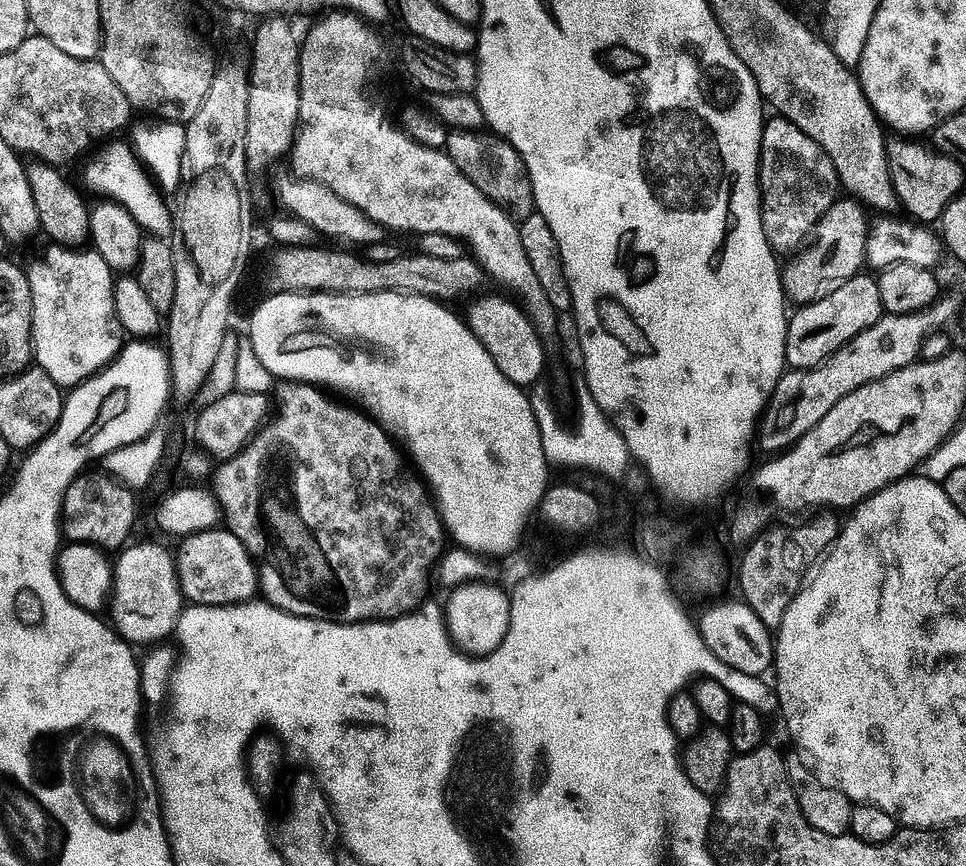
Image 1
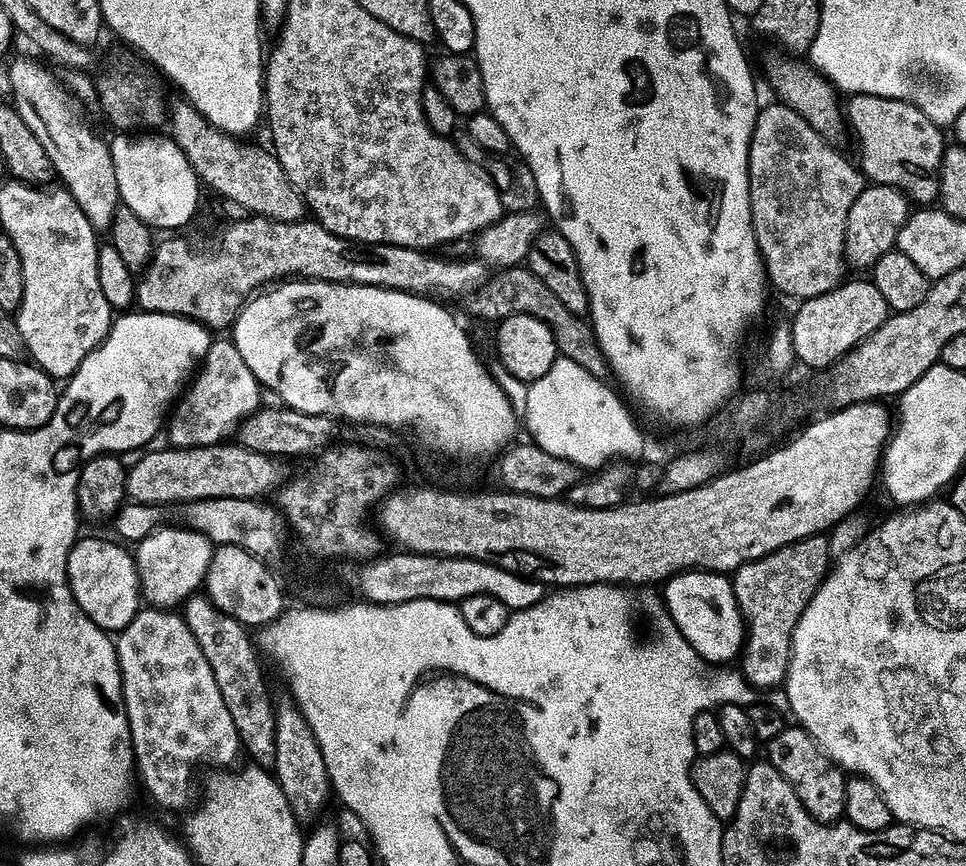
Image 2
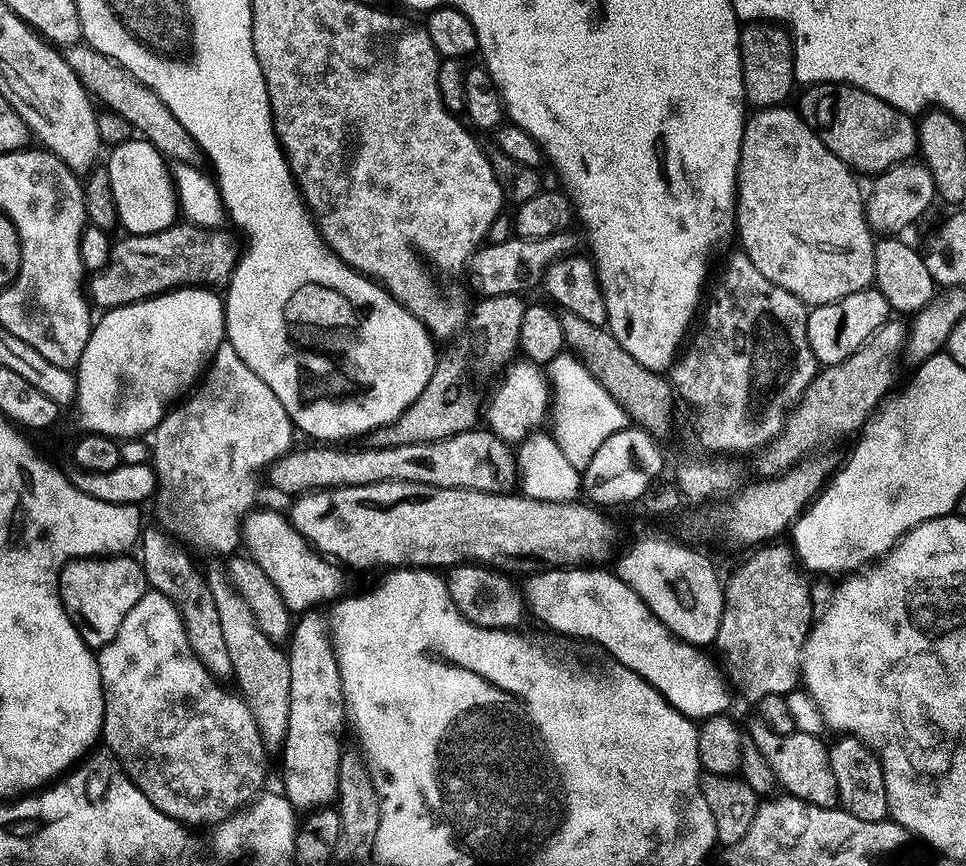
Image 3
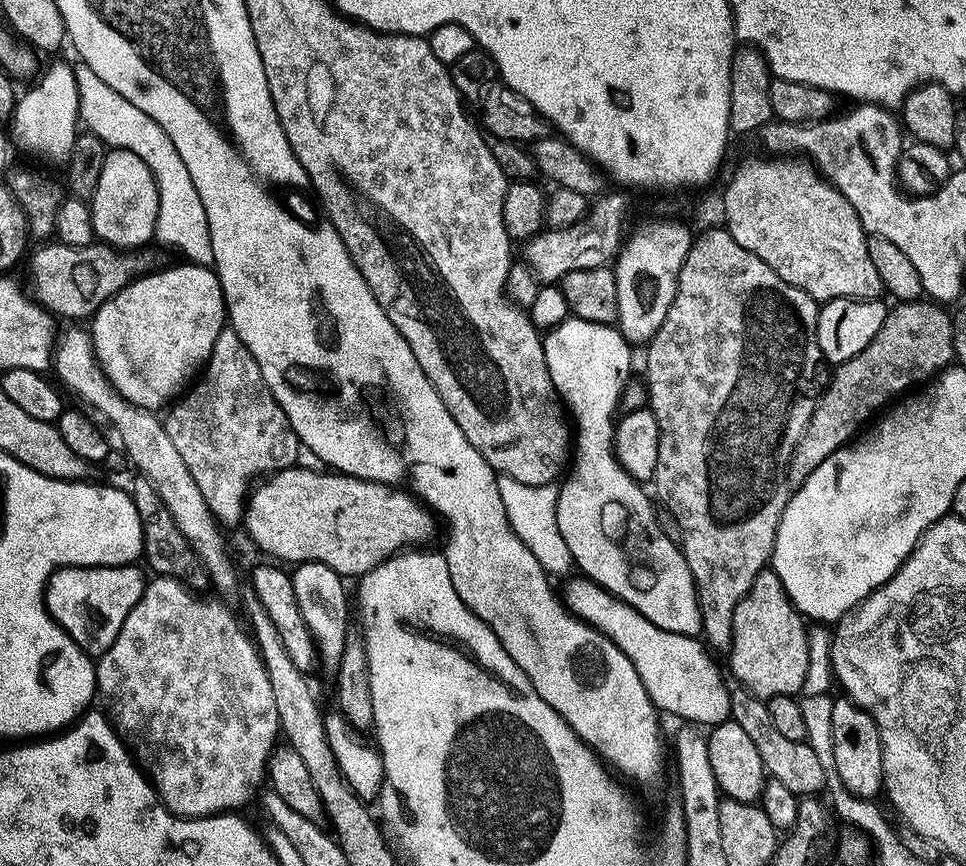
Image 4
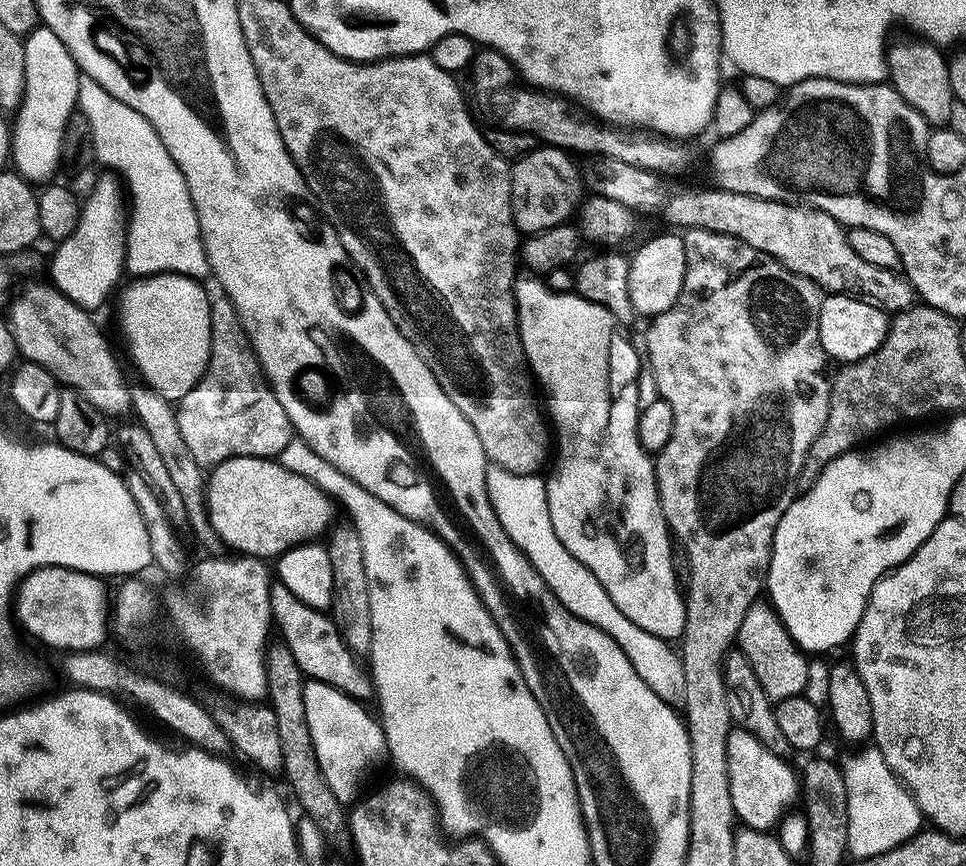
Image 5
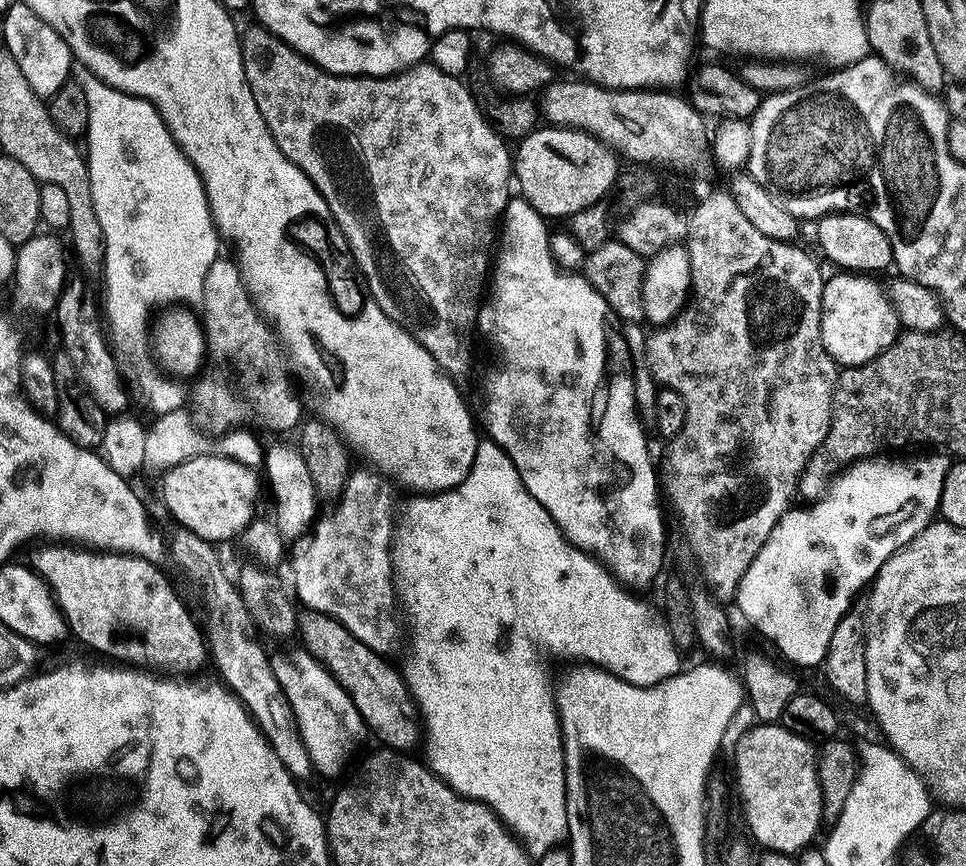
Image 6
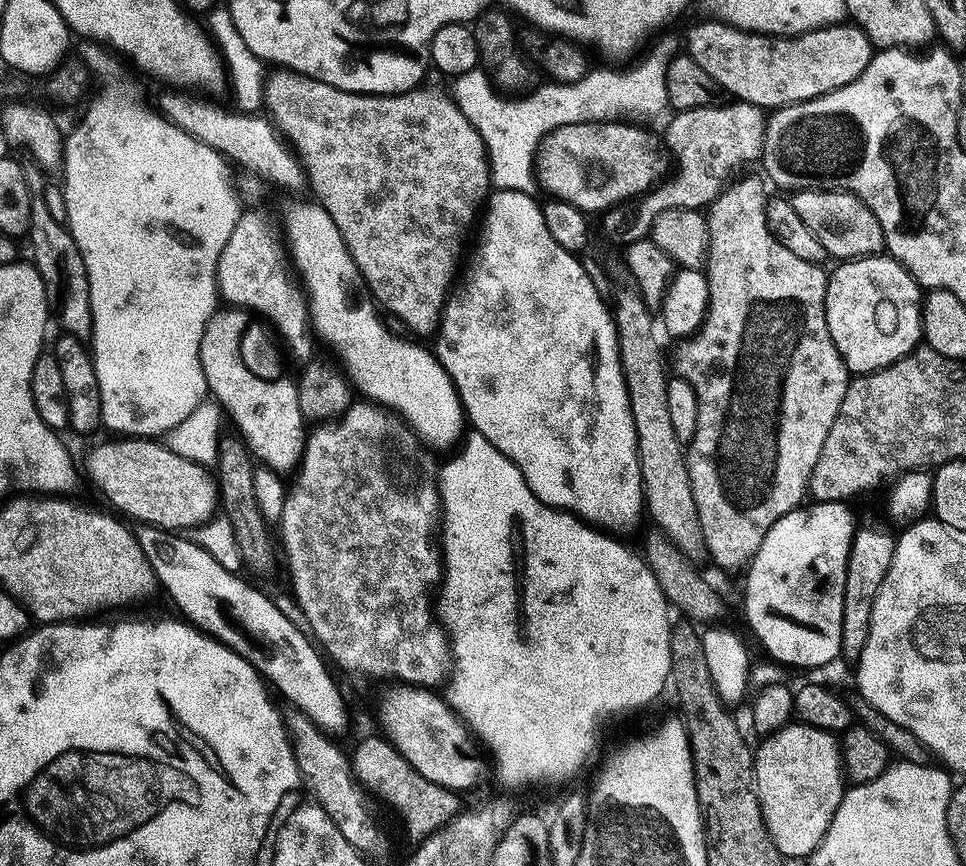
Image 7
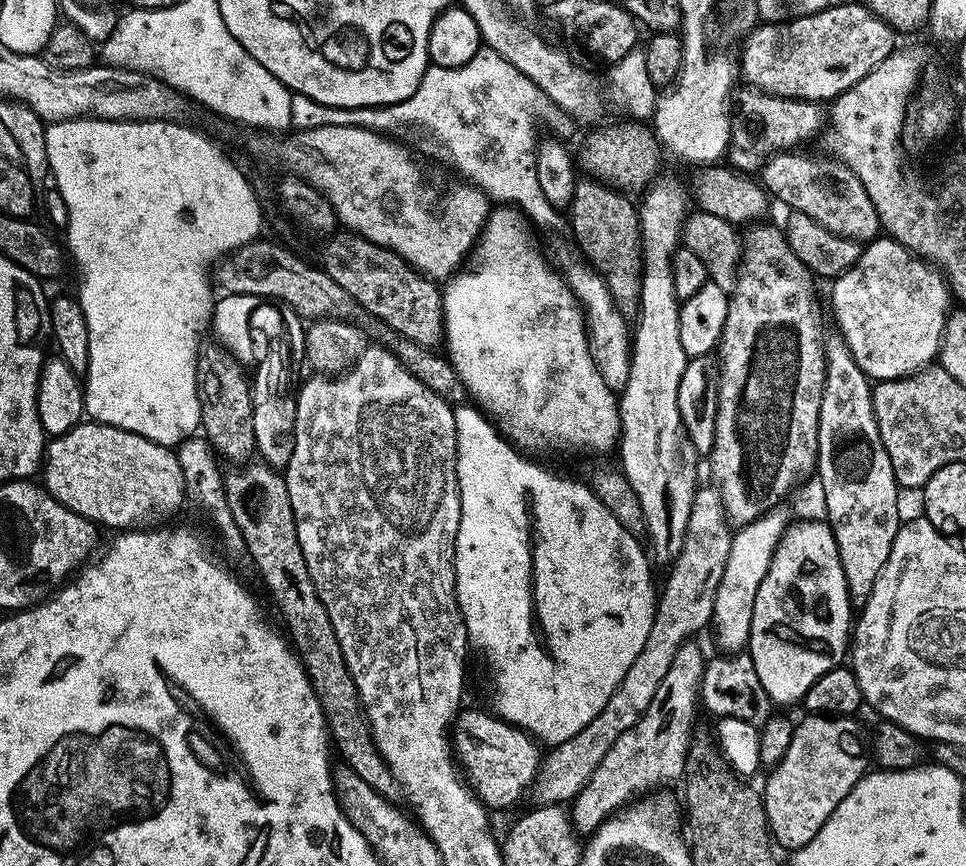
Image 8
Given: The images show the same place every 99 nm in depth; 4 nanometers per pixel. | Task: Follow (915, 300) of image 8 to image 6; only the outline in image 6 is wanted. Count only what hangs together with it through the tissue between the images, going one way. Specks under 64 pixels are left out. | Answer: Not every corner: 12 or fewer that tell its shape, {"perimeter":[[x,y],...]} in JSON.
{"perimeter":[[864,274],[824,285],[822,343],[841,369],[902,335],[885,289]]}

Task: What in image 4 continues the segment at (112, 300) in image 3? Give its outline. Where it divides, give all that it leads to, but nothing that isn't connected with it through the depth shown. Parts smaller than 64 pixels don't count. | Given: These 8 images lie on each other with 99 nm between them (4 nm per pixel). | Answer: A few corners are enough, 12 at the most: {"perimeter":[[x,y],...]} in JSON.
{"perimeter":[[48,242],[30,256],[31,291],[68,322],[154,268],[148,250]]}

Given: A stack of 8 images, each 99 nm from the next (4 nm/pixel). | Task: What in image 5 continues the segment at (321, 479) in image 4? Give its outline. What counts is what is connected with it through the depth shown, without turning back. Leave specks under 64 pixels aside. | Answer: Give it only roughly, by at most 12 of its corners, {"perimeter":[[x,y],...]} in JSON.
{"perimeter":[[275,459],[207,481],[233,553],[275,561],[333,527],[334,500]]}

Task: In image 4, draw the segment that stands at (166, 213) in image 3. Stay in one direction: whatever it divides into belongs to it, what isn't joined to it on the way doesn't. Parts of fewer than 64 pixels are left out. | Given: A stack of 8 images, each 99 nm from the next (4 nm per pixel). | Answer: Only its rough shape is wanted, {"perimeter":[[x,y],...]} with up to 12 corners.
{"perimeter":[[109,151],[90,207],[97,241],[151,245],[160,191],[133,152]]}

